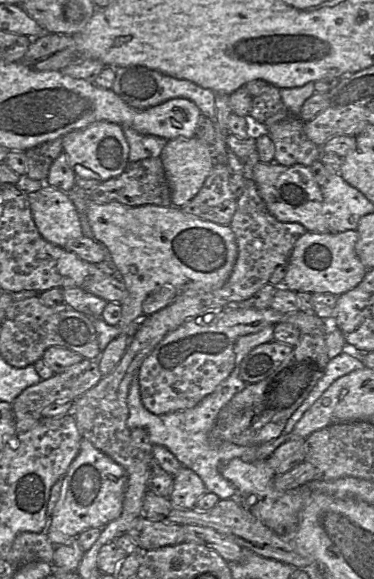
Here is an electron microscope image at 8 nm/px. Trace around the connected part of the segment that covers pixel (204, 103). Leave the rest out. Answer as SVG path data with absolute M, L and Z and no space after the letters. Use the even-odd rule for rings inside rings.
M143 66L118 67L115 69L115 80L111 90L121 97L129 106L144 110L162 104L170 99L183 98L192 101L202 115L217 122L215 109L216 93L202 88L193 82L176 79Z

